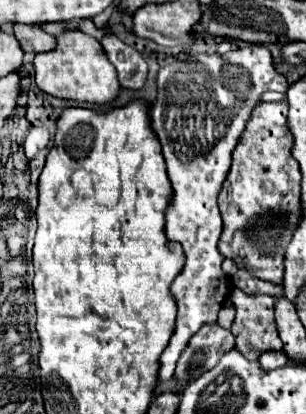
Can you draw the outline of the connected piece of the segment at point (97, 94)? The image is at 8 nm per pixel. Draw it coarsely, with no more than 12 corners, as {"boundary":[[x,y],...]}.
{"boundary":[[81,31],[35,55],[53,97],[105,105],[121,85],[101,43]]}

